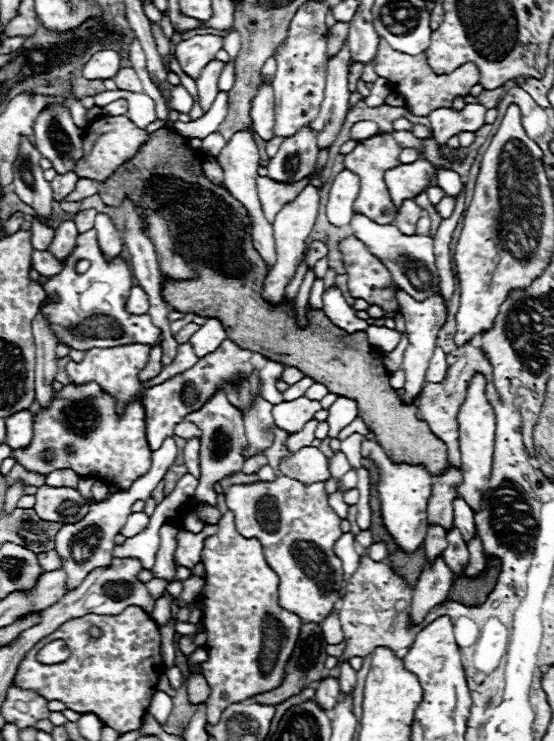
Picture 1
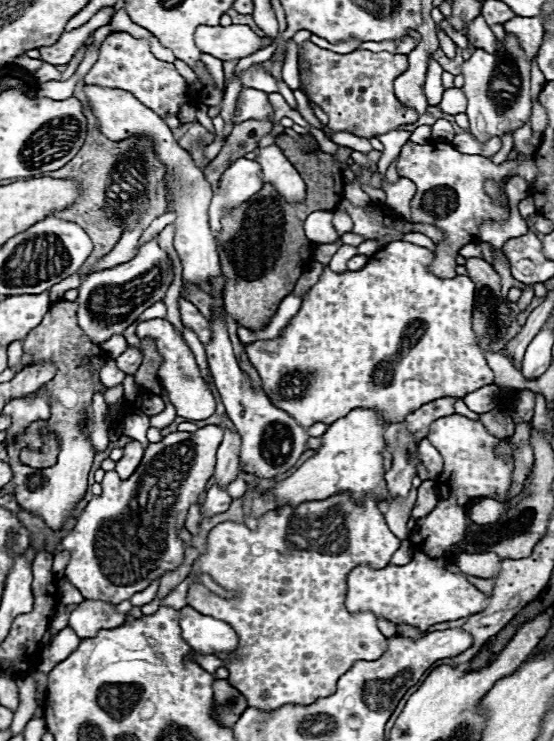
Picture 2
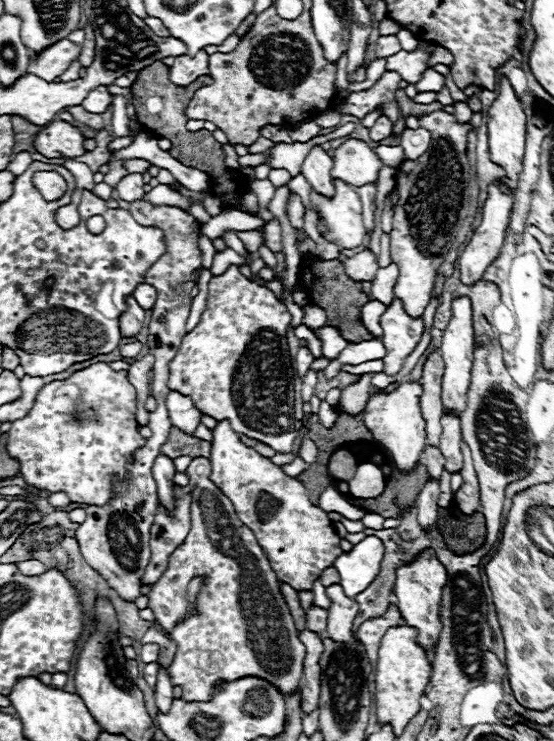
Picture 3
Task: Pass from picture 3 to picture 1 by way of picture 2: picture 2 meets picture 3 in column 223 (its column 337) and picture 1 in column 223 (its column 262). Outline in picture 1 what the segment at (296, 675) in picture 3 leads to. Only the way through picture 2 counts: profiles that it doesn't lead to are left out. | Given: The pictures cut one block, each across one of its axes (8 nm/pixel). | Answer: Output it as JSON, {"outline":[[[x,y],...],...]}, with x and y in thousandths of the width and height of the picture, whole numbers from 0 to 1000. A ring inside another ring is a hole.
{"outline":[[[415,688],[401,694],[394,704],[394,718],[368,729],[365,761],[372,777],[368,777],[368,794],[361,799],[365,804],[361,812],[368,818],[365,842],[372,853],[368,877],[375,880],[375,891],[365,893],[361,901],[379,926],[379,939],[372,945],[372,974],[394,977],[397,964],[415,950],[440,947],[462,937],[484,934],[509,923],[516,912],[513,901],[531,880],[545,837],[502,815],[502,777],[480,761],[469,731],[462,726],[440,726],[437,721],[430,721],[422,707],[422,694]]]}

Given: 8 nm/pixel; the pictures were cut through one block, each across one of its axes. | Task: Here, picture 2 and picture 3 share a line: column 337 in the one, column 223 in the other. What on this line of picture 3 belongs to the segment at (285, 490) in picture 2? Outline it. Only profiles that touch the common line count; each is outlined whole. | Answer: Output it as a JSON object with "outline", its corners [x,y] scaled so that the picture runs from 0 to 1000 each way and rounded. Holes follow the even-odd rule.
{"outline":[[[412,567],[394,570],[383,586],[379,648],[401,661],[404,669],[412,669],[412,675],[419,675],[430,699],[458,715],[466,734],[477,740],[484,756],[491,756],[491,769],[502,783],[523,788],[538,799],[563,796],[567,783],[574,783],[581,769],[596,767],[617,745],[603,704],[578,683],[560,677],[542,648],[513,640],[513,634],[491,626],[487,618],[469,615],[458,605],[433,596]]]}

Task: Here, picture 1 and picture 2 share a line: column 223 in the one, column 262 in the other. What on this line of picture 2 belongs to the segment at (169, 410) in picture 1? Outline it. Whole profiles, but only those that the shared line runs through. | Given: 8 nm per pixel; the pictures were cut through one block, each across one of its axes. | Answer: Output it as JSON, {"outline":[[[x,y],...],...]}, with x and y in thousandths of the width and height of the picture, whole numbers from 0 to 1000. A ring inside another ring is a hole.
{"outline":[[[715,324],[715,327],[697,329],[690,337],[682,337],[679,345],[671,345],[653,364],[606,370],[596,362],[588,362],[581,375],[578,375],[578,381],[570,386],[563,386],[556,399],[545,405],[542,421],[531,426],[531,432],[520,437],[520,443],[509,445],[509,453],[502,459],[444,464],[448,483],[451,483],[455,494],[466,499],[466,505],[473,510],[473,524],[484,532],[487,543],[498,551],[505,551],[505,553],[520,556],[523,561],[531,561],[531,567],[549,578],[560,578],[570,570],[599,572],[599,570],[614,567],[617,561],[625,561],[639,551],[675,551],[675,553],[690,556],[693,567],[704,572],[704,570],[715,570],[715,567],[726,570],[726,561],[733,561],[733,556],[740,556],[740,551],[758,551],[762,545],[773,545],[773,543],[801,537],[801,534],[834,537],[834,534],[841,534],[848,529],[859,529],[866,521],[888,518],[892,516],[892,505],[877,491],[874,478],[870,478],[870,472],[866,472],[866,467],[859,462],[859,451],[852,445],[856,381],[839,371],[825,371],[816,377],[798,377],[783,372],[780,367],[773,367],[776,347],[782,347],[782,341],[773,335],[744,329],[744,327]]]}

